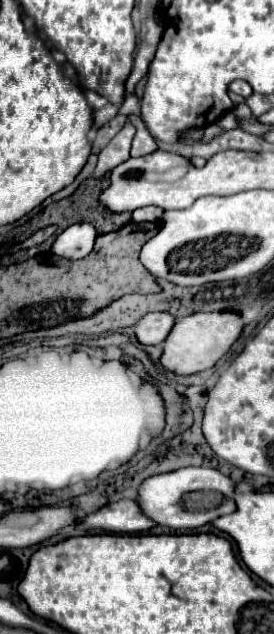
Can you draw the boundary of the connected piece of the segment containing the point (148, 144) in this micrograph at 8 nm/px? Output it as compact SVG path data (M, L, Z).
M129 115L127 119L137 127L137 133L135 133L135 139L133 139L133 145L131 145L131 157L141 157L141 155L157 151L159 147L155 143L155 139L151 137L151 133L145 129L145 123L141 121L141 117Z

